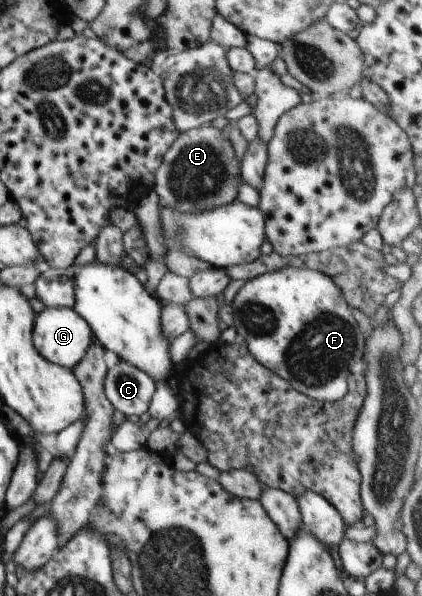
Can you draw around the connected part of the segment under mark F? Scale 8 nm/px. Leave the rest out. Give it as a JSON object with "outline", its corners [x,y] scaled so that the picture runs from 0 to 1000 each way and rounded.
{"outline":[[[675,448],[583,473],[545,510],[562,562],[573,564],[592,596],[621,616],[744,673],[794,674],[822,661],[829,611],[858,604],[867,562],[858,560],[806,483],[782,463],[746,451]]]}

